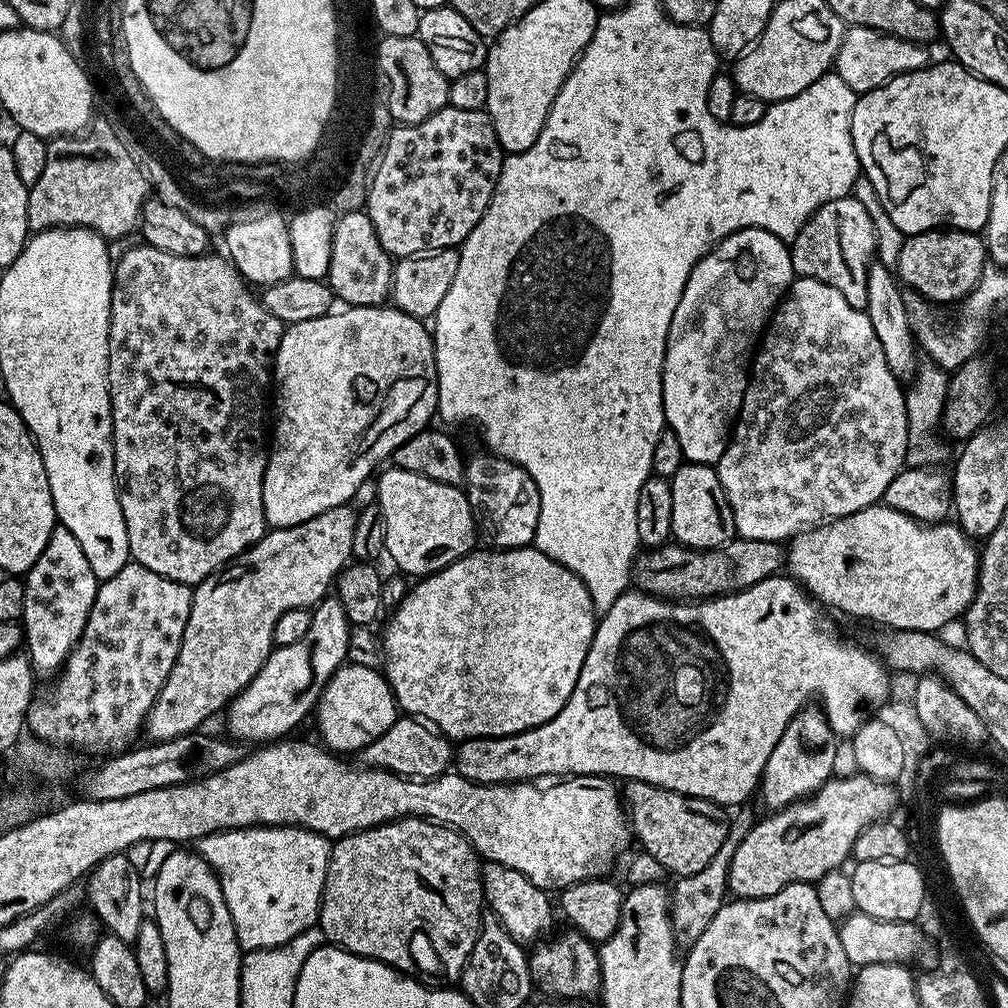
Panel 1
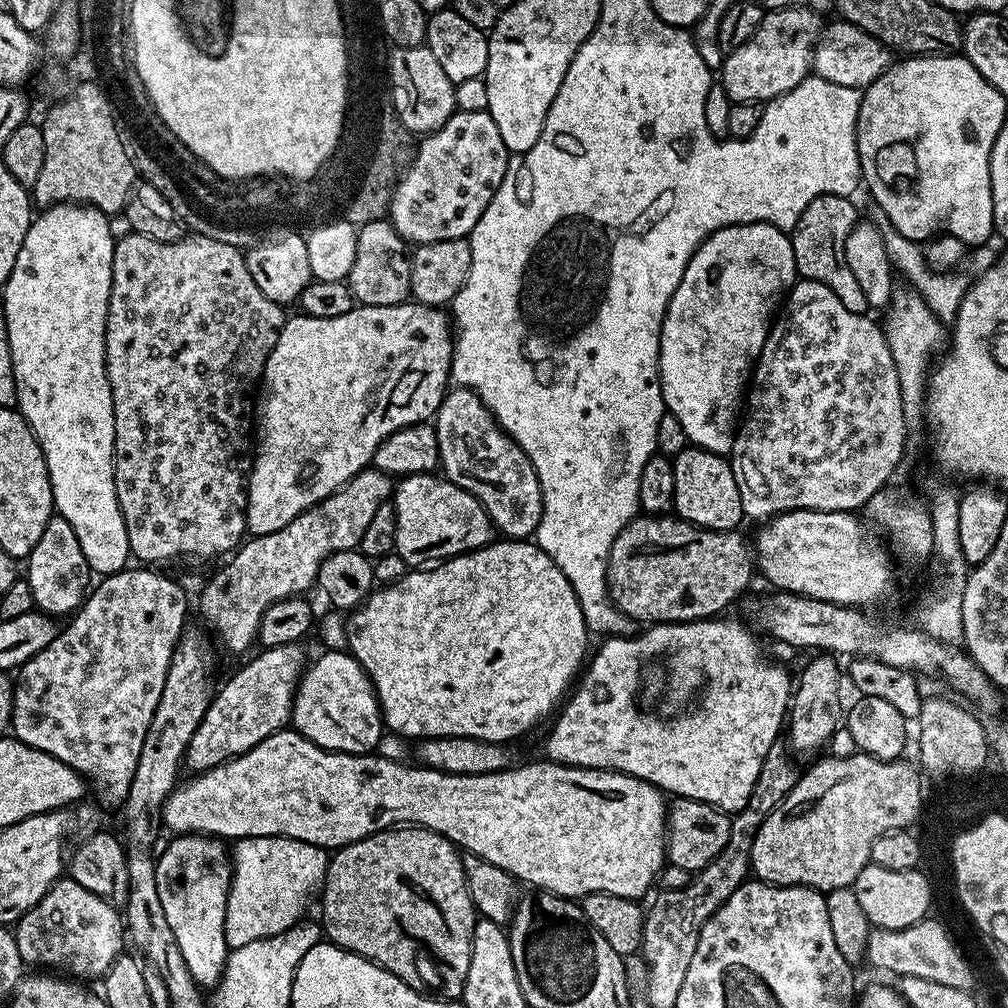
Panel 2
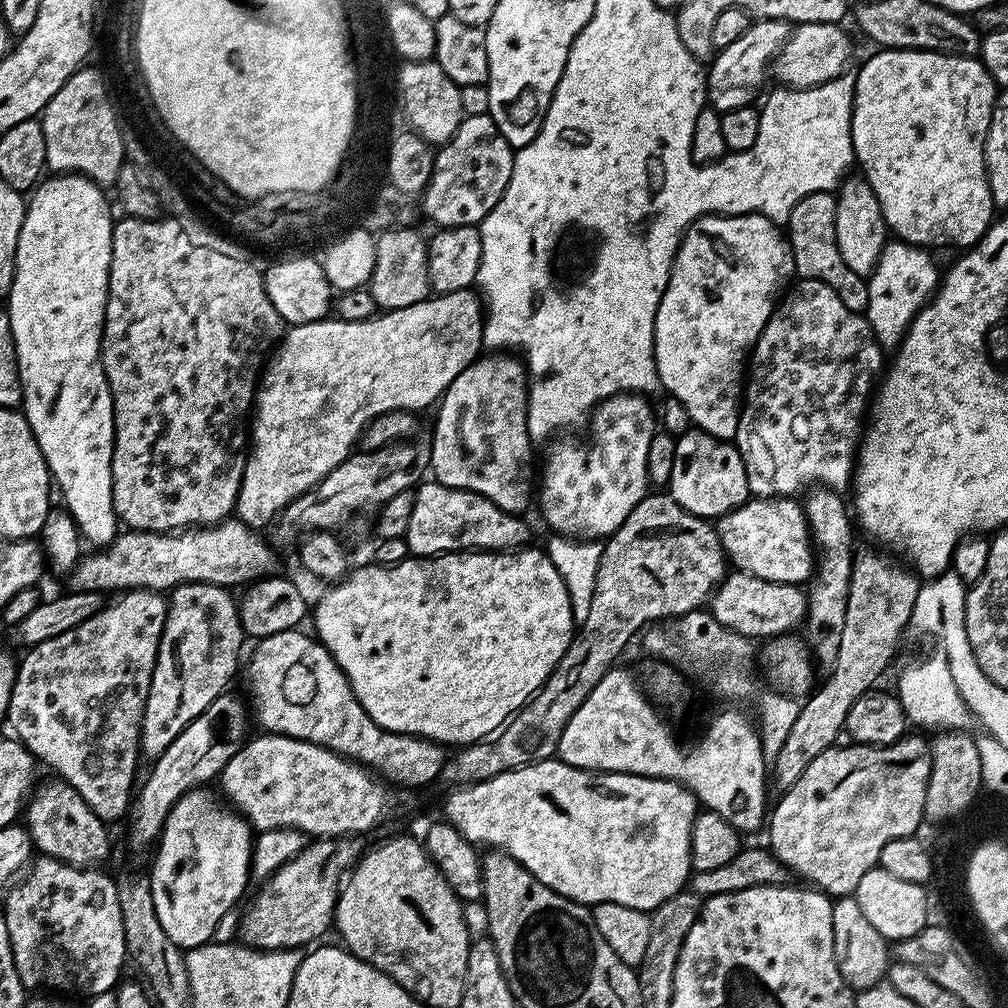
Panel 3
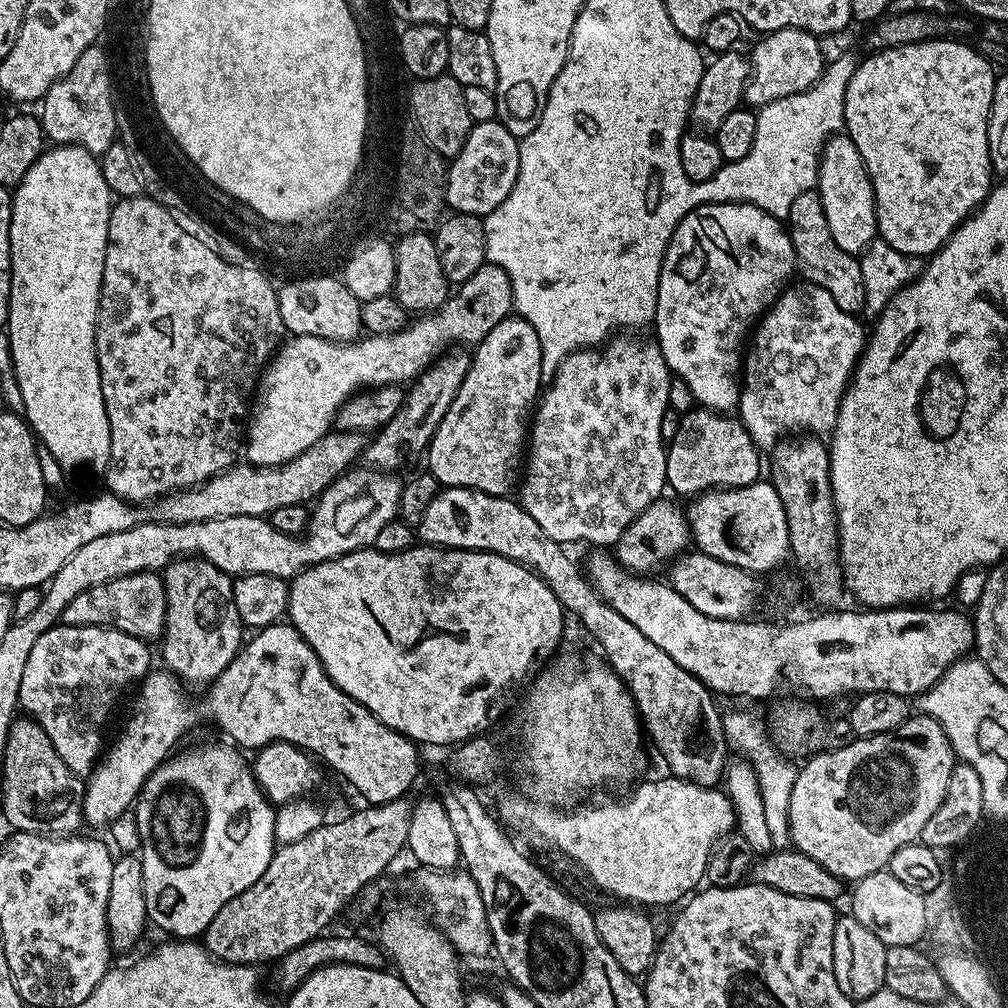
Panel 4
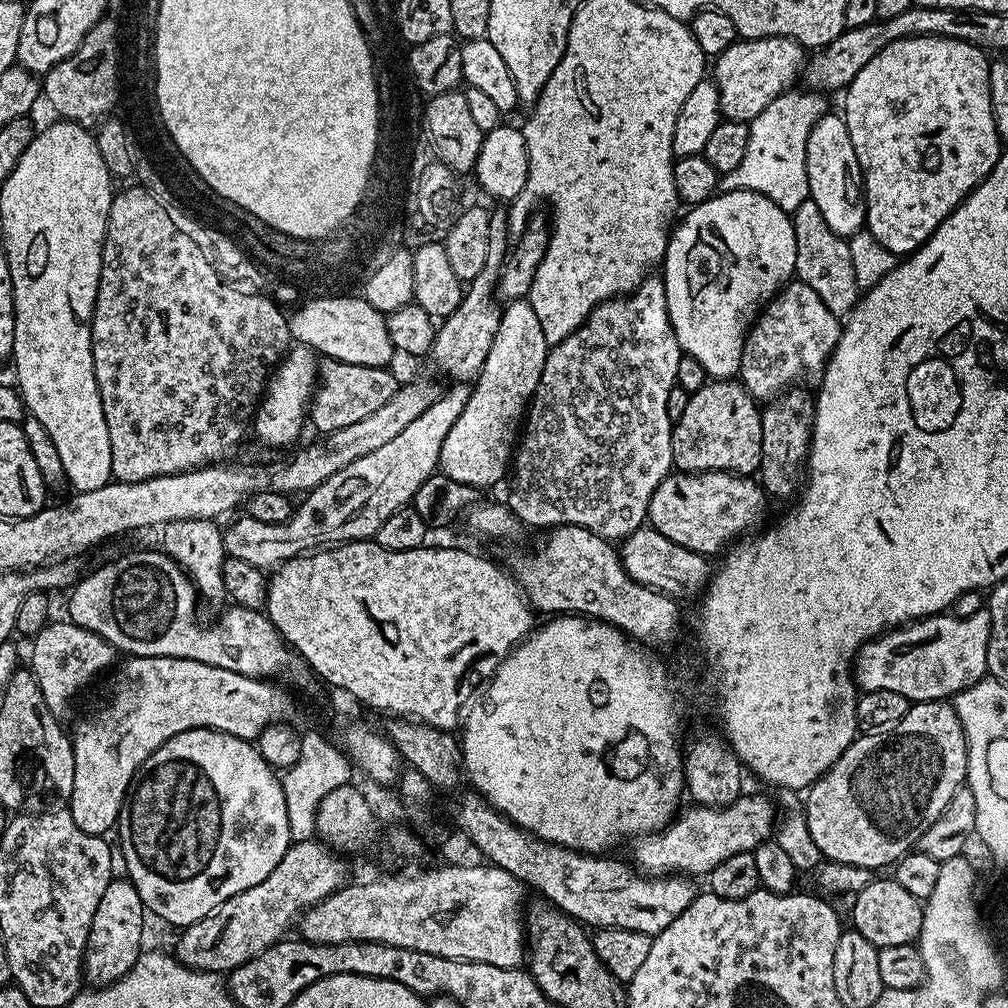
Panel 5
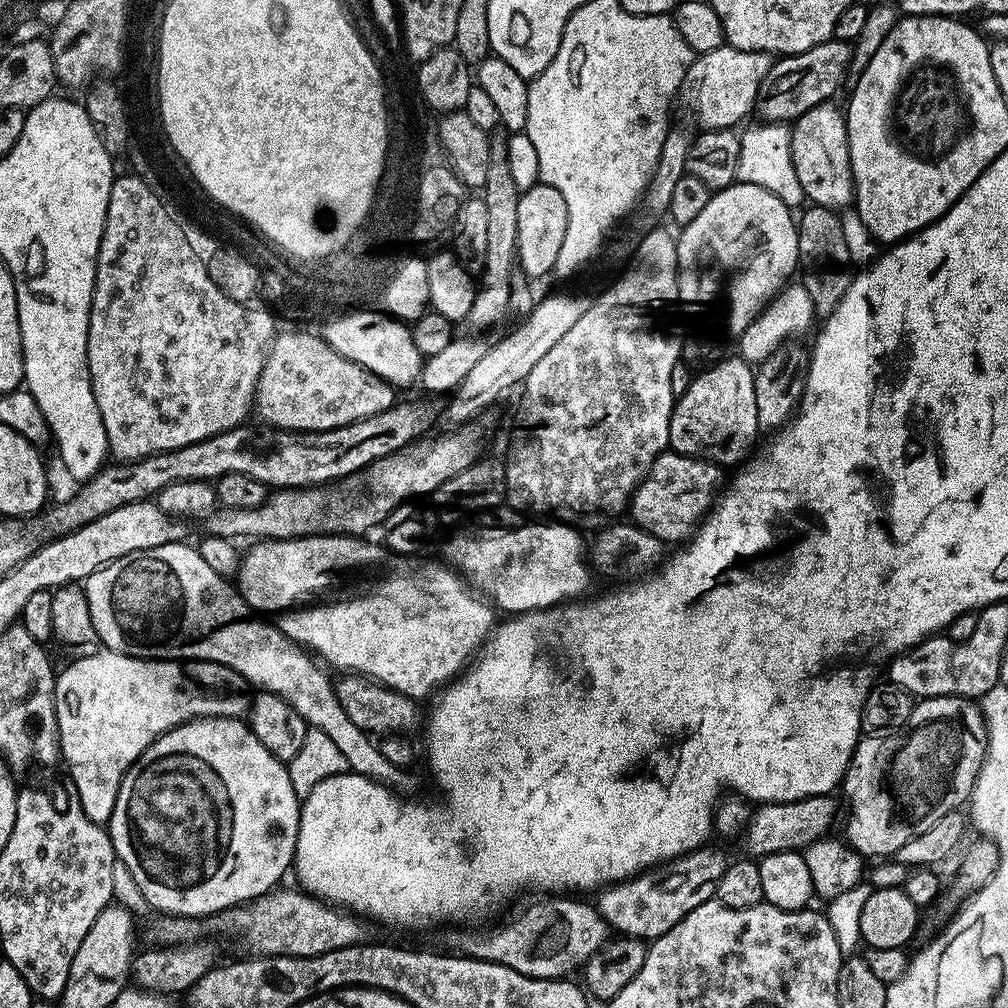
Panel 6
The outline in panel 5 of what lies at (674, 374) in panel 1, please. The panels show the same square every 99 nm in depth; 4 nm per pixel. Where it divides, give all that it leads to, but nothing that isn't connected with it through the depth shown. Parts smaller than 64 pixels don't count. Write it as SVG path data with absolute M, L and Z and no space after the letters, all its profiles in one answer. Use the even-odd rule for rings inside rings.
M741 188L734 192L721 191L710 199L689 207L687 211L673 227L662 261L670 326L678 338L681 353L693 356L702 366L705 377L732 378L740 371L740 359L748 329L755 324L756 317L776 297L777 292L793 279L796 247L792 218L770 197Z

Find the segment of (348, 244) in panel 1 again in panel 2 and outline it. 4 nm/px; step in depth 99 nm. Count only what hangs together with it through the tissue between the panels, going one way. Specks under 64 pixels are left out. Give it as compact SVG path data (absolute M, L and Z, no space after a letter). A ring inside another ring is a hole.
M384 218L371 220L368 224L359 225L356 233L356 253L354 266L350 266L347 286L357 305L394 306L409 299L410 259L406 242L394 230L392 224ZM405 248L405 249L404 249Z

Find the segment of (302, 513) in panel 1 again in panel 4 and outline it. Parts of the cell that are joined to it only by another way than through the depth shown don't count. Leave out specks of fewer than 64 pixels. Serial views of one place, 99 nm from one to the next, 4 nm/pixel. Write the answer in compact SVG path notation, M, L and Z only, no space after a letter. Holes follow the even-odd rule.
M486 262L478 274L474 274L474 278L466 278L466 282L458 285L441 308L413 319L400 332L389 336L368 334L355 342L337 342L317 336L292 336L285 339L276 355L268 361L250 405L250 415L246 420L247 463L255 464L258 468L273 468L298 458L302 450L310 450L318 438L329 432L338 410L353 394L370 388L382 388L385 384L400 386L415 380L424 369L431 366L433 360L445 355L453 346L480 344L482 338L486 338L486 334L490 334L490 330L494 330L494 326L503 322L512 311L512 287L506 270Z

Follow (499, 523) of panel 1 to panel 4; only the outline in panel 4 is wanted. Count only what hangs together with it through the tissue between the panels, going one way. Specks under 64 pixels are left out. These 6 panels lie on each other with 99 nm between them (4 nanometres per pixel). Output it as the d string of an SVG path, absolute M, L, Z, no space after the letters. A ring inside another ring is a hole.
M509 314L503 322L494 326L494 330L490 330L490 334L486 334L486 338L482 338L480 344L475 345L468 362L466 378L462 378L462 386L458 386L458 394L454 398L454 402L450 402L450 410L446 410L446 418L442 418L438 430L432 436L431 442L428 443L427 471L431 472L433 478L444 488L473 488L491 496L508 496L511 493L511 488L513 491L517 487L518 477L522 472L522 461L526 456L526 437L530 432L530 417L533 415L534 405L541 395L544 379L542 374L542 342L538 342L538 334L534 334L534 326L530 326L530 322L526 322L521 316Z

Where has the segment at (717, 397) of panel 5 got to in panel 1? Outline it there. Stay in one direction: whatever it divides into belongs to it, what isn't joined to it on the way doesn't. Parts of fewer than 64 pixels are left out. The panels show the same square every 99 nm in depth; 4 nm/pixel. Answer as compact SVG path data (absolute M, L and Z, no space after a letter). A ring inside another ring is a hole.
M710 464L684 465L670 477L674 514L672 515L671 539L685 548L718 548L723 549L736 536L734 518L726 490L718 478L715 467Z

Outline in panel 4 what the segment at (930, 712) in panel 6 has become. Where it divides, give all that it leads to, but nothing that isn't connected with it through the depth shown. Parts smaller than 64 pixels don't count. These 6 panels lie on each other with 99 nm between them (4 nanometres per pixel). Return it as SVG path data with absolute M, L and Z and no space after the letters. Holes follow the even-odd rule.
M923 714L909 715L908 721L893 732L852 738L849 744L828 751L809 755L803 761L804 769L802 766L796 773L789 808L791 847L814 858L818 866L826 866L839 880L855 882L885 871L890 858L894 858L894 850L919 841L922 826L930 822L930 814L946 798L946 785L958 757L946 738L946 730L937 720Z

